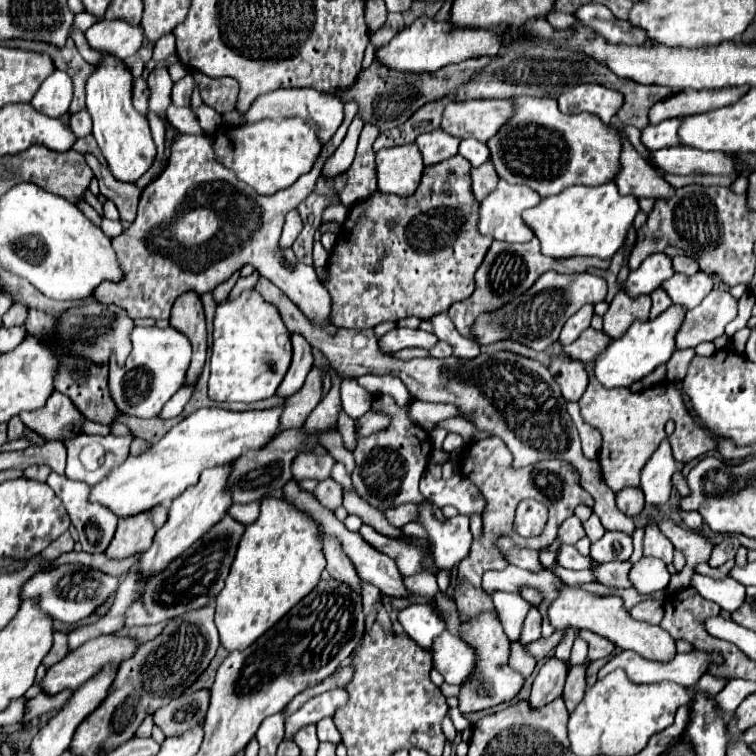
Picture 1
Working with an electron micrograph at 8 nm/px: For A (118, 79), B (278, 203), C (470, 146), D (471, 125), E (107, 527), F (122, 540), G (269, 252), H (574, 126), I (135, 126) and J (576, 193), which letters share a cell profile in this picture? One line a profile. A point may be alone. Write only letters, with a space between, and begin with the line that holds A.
A I
B G
C
D
E
F
H
J

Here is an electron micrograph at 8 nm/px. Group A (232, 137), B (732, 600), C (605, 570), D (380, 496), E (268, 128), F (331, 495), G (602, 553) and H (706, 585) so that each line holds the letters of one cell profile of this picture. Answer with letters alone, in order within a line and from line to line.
A E
B H
C
D
F
G

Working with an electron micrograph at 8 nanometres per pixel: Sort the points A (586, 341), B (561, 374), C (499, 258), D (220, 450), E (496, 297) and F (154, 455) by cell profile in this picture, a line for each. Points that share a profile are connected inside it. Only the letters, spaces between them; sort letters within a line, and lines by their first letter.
A
B
C E
D F

